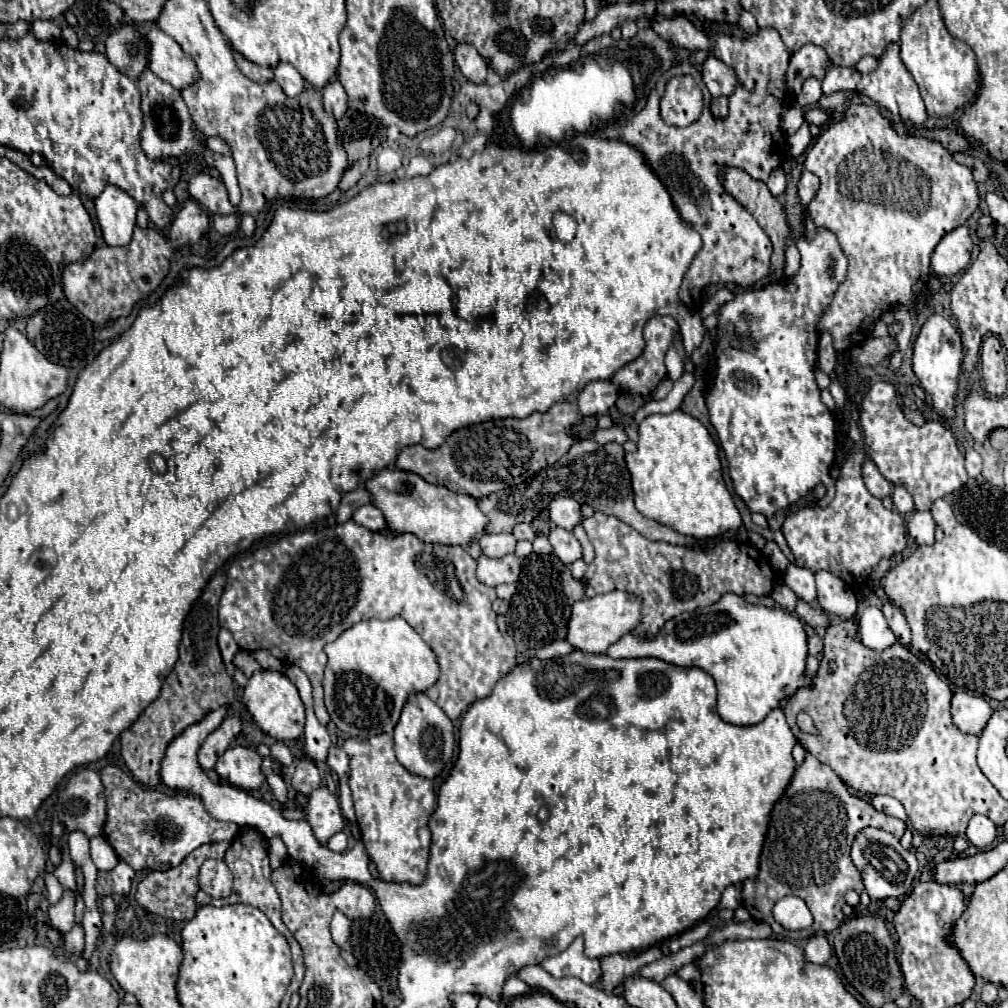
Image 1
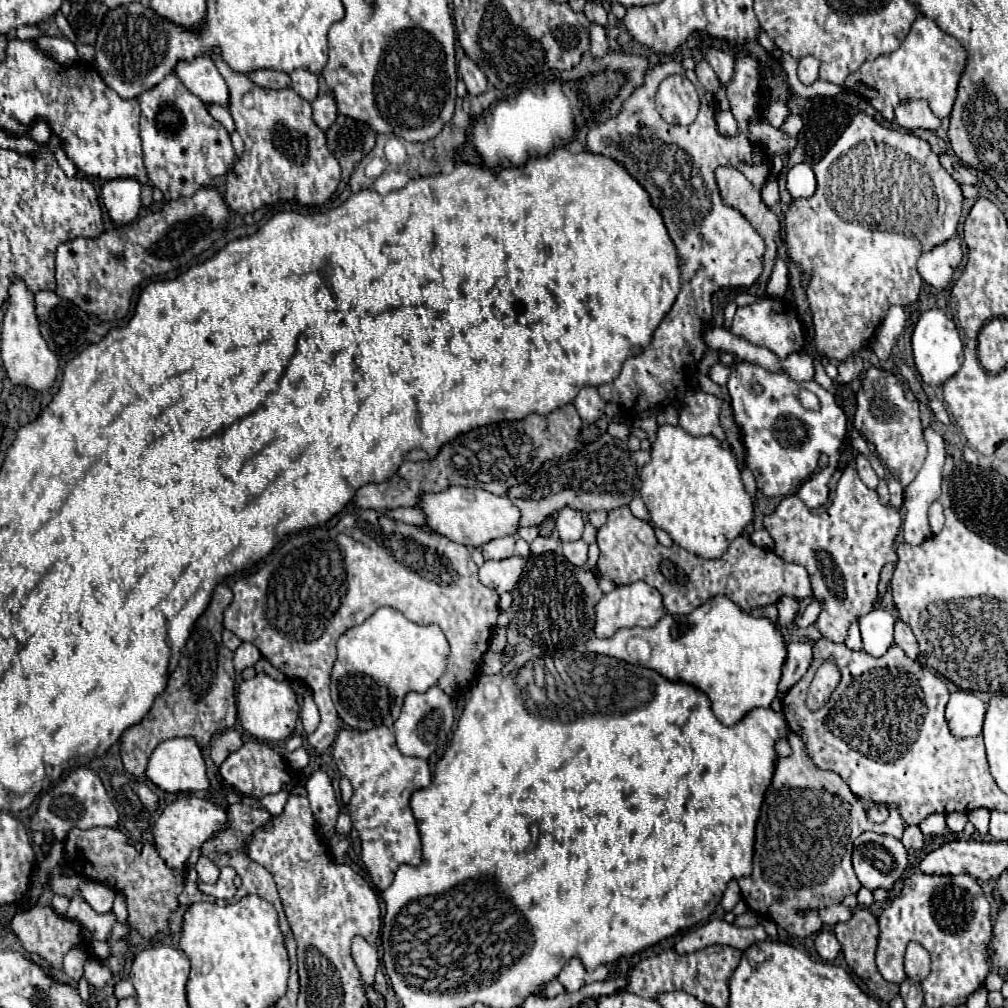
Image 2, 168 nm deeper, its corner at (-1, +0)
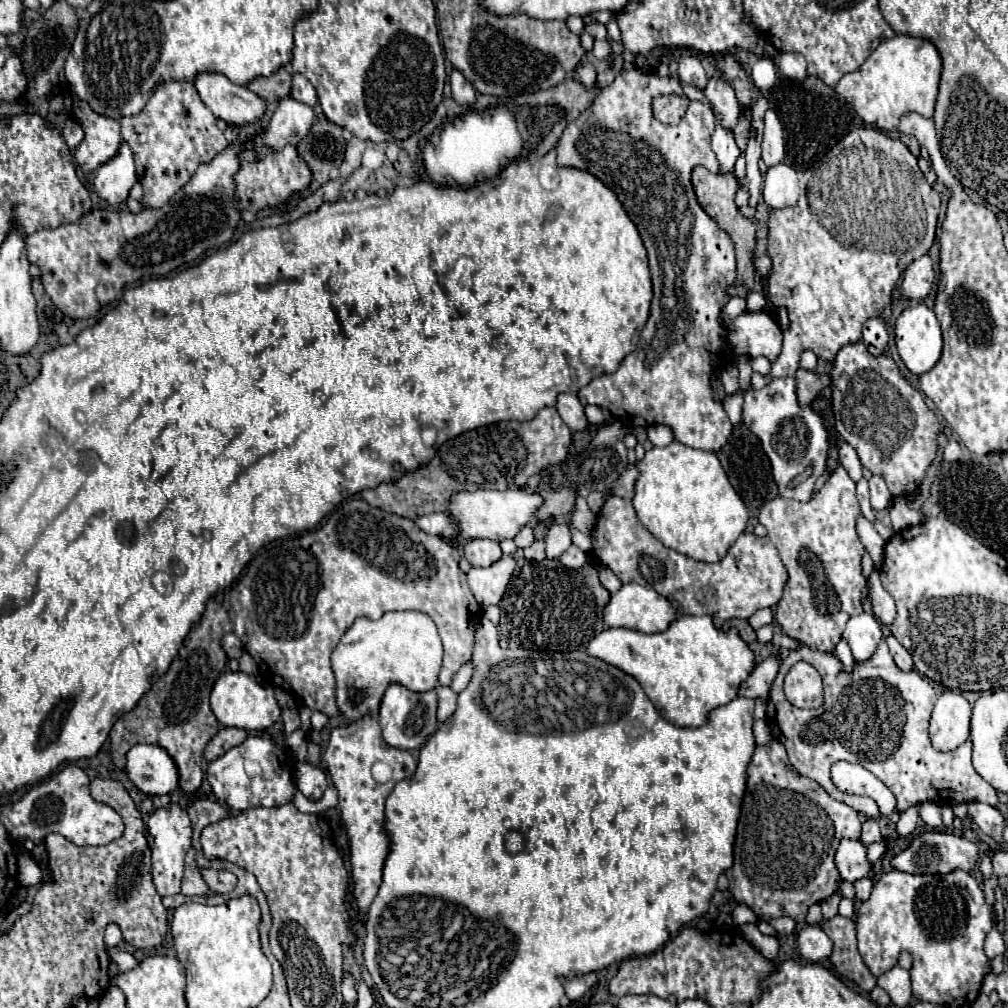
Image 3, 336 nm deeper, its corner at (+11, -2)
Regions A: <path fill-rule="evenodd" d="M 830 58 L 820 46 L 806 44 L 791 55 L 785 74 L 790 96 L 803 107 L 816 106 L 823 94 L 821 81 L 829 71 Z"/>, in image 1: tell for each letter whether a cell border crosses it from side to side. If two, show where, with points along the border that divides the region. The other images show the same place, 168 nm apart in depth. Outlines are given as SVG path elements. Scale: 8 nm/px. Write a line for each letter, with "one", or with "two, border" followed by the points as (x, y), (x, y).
A: two, border (820, 81), (817, 77), (810, 75), (803, 82), (796, 98)

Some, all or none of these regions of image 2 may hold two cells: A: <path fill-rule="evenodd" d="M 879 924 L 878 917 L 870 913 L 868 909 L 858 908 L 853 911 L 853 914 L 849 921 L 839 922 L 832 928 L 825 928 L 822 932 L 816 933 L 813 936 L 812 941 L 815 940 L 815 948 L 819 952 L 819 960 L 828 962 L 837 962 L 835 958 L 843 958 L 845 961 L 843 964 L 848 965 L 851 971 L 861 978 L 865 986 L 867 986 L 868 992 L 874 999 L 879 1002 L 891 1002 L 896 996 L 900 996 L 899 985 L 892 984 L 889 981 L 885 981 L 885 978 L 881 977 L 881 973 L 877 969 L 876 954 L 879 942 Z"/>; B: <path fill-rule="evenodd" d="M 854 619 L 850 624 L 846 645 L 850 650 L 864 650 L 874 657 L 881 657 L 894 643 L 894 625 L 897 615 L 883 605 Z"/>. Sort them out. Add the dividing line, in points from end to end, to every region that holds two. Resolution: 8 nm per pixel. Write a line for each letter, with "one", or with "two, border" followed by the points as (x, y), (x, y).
A: two, border (831, 928), (840, 946), (841, 955)
B: two, border (858, 619), (859, 634), (862, 649)

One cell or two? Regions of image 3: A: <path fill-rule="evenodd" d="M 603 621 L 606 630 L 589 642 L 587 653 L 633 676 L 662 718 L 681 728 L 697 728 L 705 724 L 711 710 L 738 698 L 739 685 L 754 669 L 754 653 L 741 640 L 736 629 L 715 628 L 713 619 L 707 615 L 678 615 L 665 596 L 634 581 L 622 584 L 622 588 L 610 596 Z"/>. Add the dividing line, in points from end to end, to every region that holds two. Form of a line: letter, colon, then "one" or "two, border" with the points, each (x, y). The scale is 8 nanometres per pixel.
A: two, border (678, 615), (663, 631), (655, 633), (645, 633), (638, 629), (623, 626), (606, 627)

